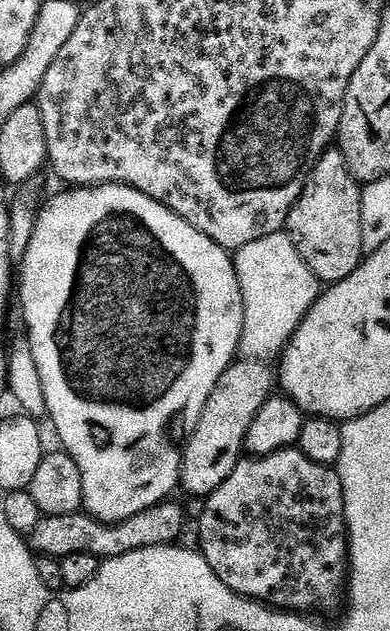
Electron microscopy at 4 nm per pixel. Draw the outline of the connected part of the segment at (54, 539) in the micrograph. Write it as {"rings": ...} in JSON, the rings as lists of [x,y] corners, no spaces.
{"rings":[[[165,500],[157,506],[146,508],[125,522],[99,522],[87,512],[77,512],[66,516],[41,517],[38,528],[30,535],[30,546],[37,555],[57,560],[86,552],[98,559],[117,558],[126,552],[155,546],[171,546],[184,530],[184,510],[173,500]]]}

